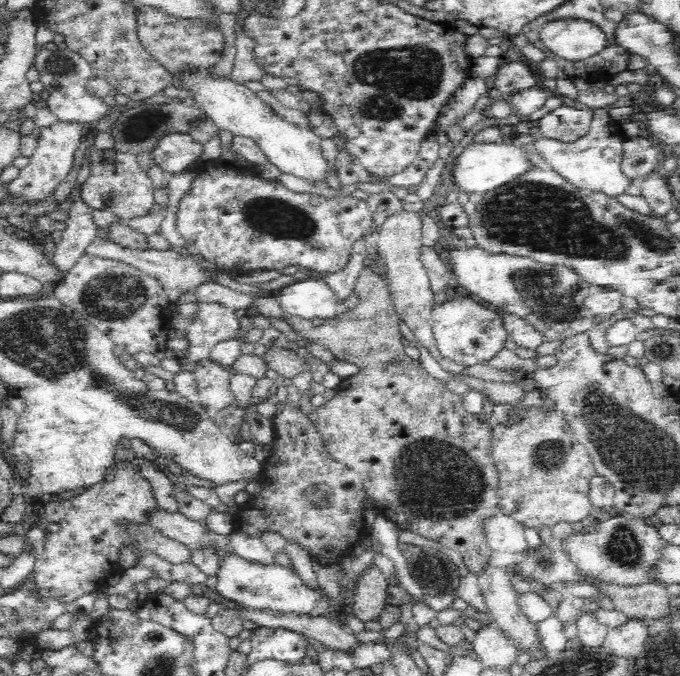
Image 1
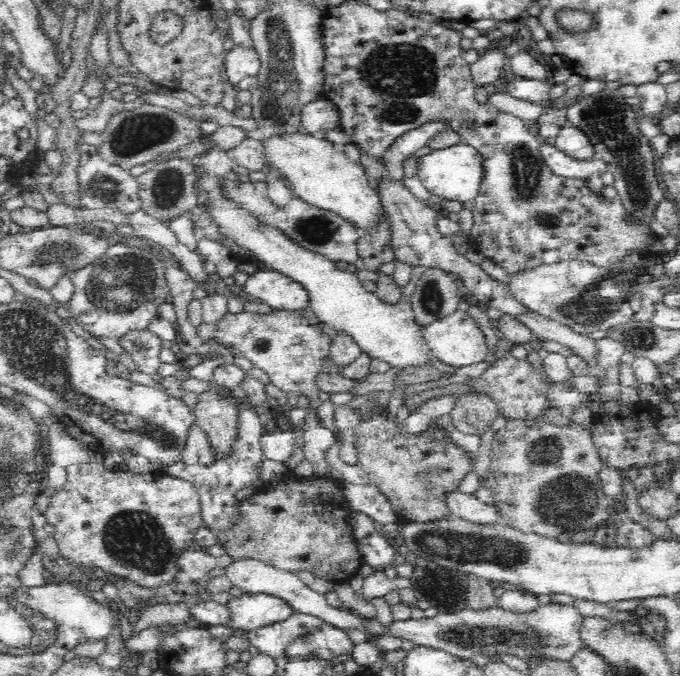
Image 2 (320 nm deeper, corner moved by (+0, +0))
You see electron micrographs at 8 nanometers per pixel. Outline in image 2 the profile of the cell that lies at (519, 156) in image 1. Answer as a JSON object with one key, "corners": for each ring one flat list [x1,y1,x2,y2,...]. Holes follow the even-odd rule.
{"corners":[[462,142,442,150,432,150,430,153,417,158,416,176,430,194,436,194,446,200,470,202,478,196,484,178,484,162,485,156,478,149]]}

